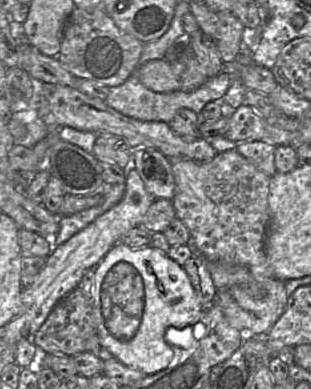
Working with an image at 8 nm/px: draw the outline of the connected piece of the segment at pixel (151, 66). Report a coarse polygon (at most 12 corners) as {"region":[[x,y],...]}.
{"region":[[166,59],[139,67],[140,82],[157,93],[180,90]]}

